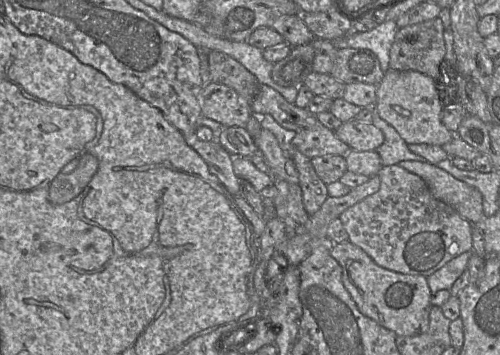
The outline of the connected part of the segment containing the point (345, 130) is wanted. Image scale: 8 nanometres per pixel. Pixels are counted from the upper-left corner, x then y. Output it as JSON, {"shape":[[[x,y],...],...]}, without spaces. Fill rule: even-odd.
{"shape":[[[355,118],[342,122],[334,133],[353,151],[358,152],[374,151],[384,142],[384,135],[381,130],[372,123],[363,123]]]}

